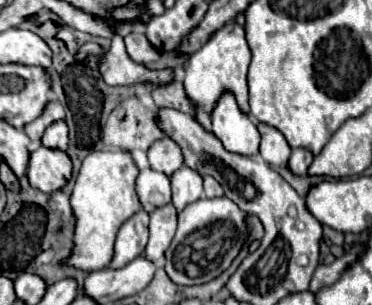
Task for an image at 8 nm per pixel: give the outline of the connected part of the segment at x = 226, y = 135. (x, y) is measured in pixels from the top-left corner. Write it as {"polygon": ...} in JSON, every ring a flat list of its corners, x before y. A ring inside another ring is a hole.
{"polygon":[[224,91,216,107,210,113,212,133,222,141,222,145,238,155,258,153,260,133,246,113,240,111,236,97]]}

